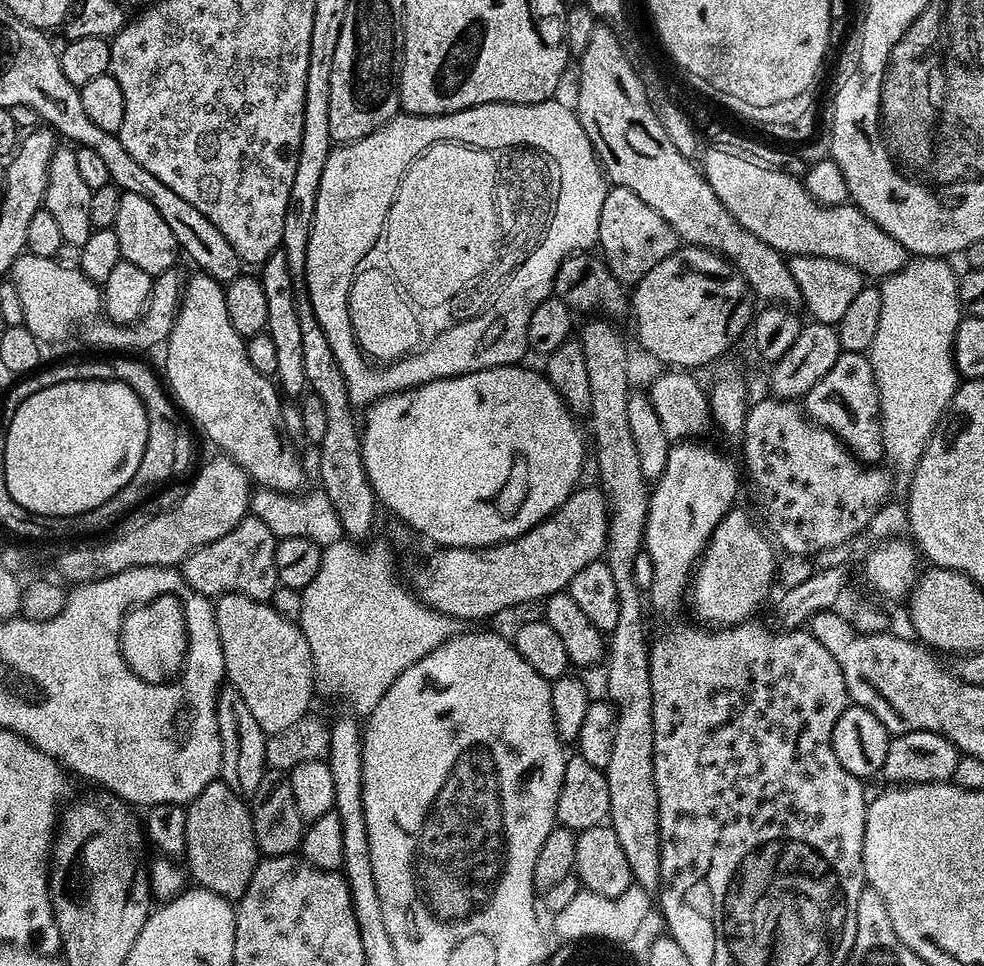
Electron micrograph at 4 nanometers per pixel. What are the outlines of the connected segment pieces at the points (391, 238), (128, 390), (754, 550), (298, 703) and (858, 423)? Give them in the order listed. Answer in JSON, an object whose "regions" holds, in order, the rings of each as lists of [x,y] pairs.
{"regions":[[[[553,98],[543,100],[537,104],[479,104],[473,108],[467,108],[454,114],[445,116],[409,116],[407,114],[397,114],[391,120],[386,121],[378,130],[371,132],[366,138],[354,140],[350,144],[340,144],[333,147],[332,153],[326,158],[326,170],[322,170],[322,184],[318,186],[318,204],[314,214],[314,226],[312,227],[312,238],[350,238],[350,232],[370,232],[370,234],[386,234],[388,244],[386,244],[386,254],[306,254],[306,256],[386,256],[384,264],[306,264],[306,266],[380,266],[380,268],[366,268],[366,270],[304,270],[302,284],[308,287],[306,298],[314,310],[314,318],[318,326],[322,326],[322,334],[326,334],[326,342],[330,342],[330,350],[334,350],[334,358],[338,358],[338,366],[342,370],[342,378],[346,378],[346,390],[350,394],[353,405],[371,406],[377,400],[388,396],[388,384],[396,384],[396,376],[404,376],[404,385],[408,388],[418,388],[420,385],[431,380],[441,380],[446,378],[444,368],[448,370],[448,376],[461,376],[470,374],[478,370],[487,368],[502,368],[505,366],[516,366],[521,363],[524,352],[529,351],[528,347],[528,327],[530,326],[530,314],[538,310],[538,306],[543,300],[547,300],[553,295],[556,287],[556,275],[558,266],[568,256],[575,252],[582,252],[591,249],[598,241],[598,218],[602,214],[602,202],[606,202],[606,194],[610,187],[610,181],[603,168],[600,167],[600,160],[596,157],[596,151],[592,148],[590,138],[586,130],[582,130],[582,122],[578,119],[575,111],[564,104],[559,104],[559,99]]],[[[71,380],[70,382],[58,382],[54,386],[46,386],[38,390],[38,394],[30,394],[7,417],[8,433],[4,436],[4,465],[2,471],[6,476],[6,490],[18,506],[22,506],[24,512],[30,512],[34,516],[73,516],[82,514],[86,510],[94,510],[94,506],[102,506],[106,498],[114,498],[130,478],[134,478],[134,470],[142,462],[142,450],[146,450],[146,438],[148,437],[148,423],[146,412],[140,405],[138,394],[130,386],[126,386],[121,380]]],[[[739,508],[729,511],[715,527],[693,571],[688,596],[701,623],[719,627],[745,623],[765,600],[776,570],[776,556],[773,543],[761,532]]],[[[233,592],[219,597],[214,607],[227,683],[242,694],[265,734],[286,730],[313,707],[312,655],[299,623],[282,618],[271,603]]],[[[841,351],[838,362],[802,398],[802,407],[808,417],[823,428],[835,433],[839,440],[856,455],[857,460],[872,466],[884,456],[884,443],[880,433],[880,395],[872,364],[863,352]]]]}

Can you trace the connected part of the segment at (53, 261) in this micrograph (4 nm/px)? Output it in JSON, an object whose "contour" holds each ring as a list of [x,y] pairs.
{"contour":[[[30,251],[16,259],[10,279],[22,301],[23,325],[39,342],[64,340],[72,331],[89,323],[101,311],[102,292],[94,281],[86,278],[79,267],[63,264],[63,259],[39,256]]]}

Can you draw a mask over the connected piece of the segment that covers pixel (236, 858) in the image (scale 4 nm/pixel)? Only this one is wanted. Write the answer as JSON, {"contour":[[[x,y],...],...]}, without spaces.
{"contour":[[[217,778],[187,805],[186,850],[187,871],[199,887],[218,894],[229,902],[238,902],[250,886],[250,878],[262,853],[256,846],[252,814],[245,797],[234,794],[230,786]]]}

